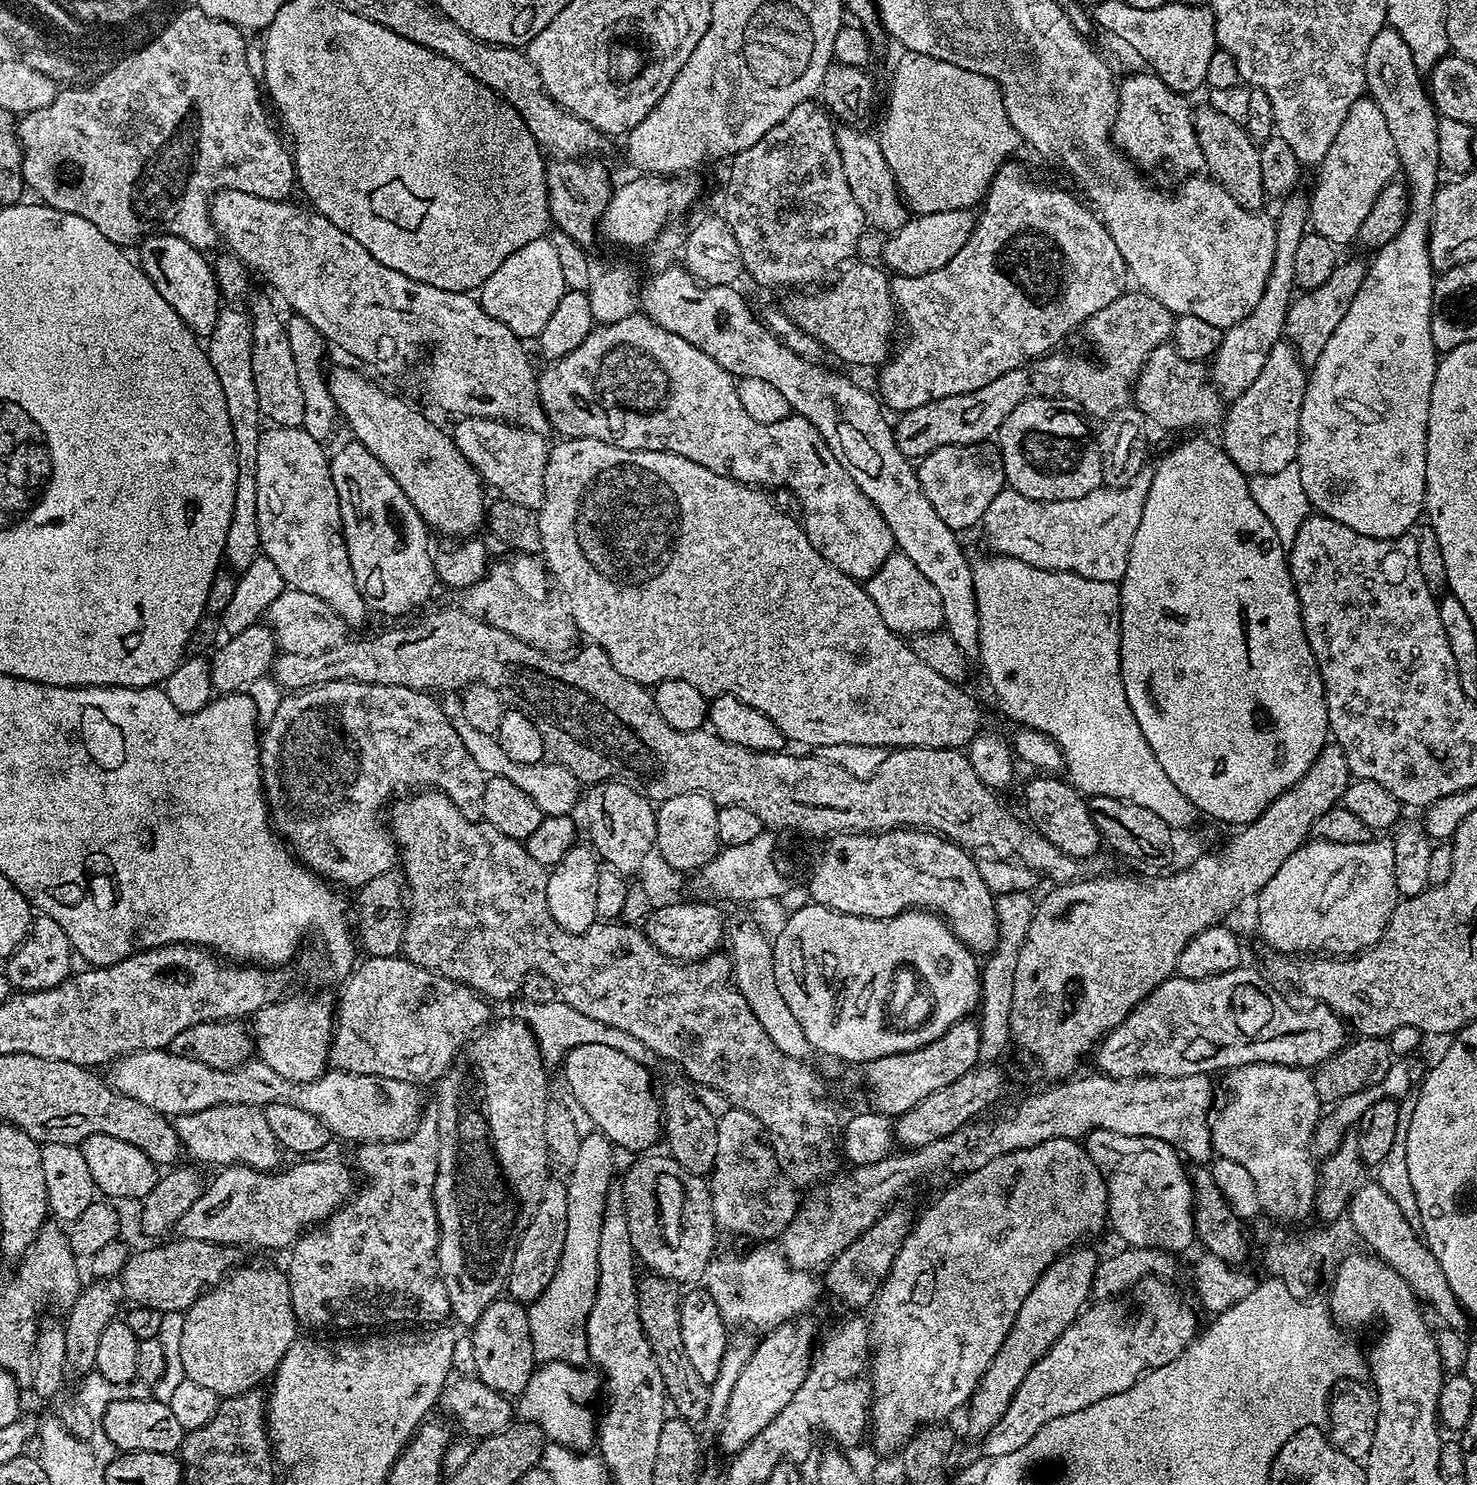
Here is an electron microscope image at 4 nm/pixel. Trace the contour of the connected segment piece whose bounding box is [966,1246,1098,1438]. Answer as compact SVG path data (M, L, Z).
M1077 1247L1059 1256L1045 1270L1042 1278L1038 1278L1034 1290L1026 1294L1026 1302L1022 1302L1022 1310L1018 1310L1018 1318L1010 1334L1002 1342L998 1354L994 1354L986 1374L982 1374L978 1386L972 1392L971 1400L966 1405L968 1428L976 1438L985 1436L999 1422L1002 1414L1006 1414L1006 1406L1010 1406L1018 1386L1022 1386L1022 1378L1026 1378L1034 1362L1038 1362L1048 1353L1052 1343L1076 1321L1076 1317L1089 1303L1098 1256L1084 1247Z

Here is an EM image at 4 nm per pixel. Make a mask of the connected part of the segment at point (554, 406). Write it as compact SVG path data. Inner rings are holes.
M637 314L630 318L622 318L622 322L593 327L592 333L584 339L582 346L578 346L578 350L561 356L559 360L549 363L547 367L548 369L545 372L541 371L538 376L540 401L544 407L544 413L548 415L549 425L555 431L557 428L561 432L559 434L561 437L598 438L607 444L639 452L642 450L669 452L678 454L682 458L690 458L690 462L698 462L698 466L706 466L706 470L714 470L714 474L737 480L739 484L750 484L765 490L788 487L796 495L796 500L800 503L801 510L804 511L804 516L802 515L804 530L812 545L818 550L818 554L822 554L822 558L826 558L826 562L838 566L838 570L842 570L842 574L855 580L868 581L880 568L881 559L892 555L894 548L890 526L886 526L886 522L882 518L882 514L878 514L874 502L870 502L866 498L866 494L862 494L862 490L858 490L854 478L850 478L850 474L846 474L846 470L842 470L842 462L838 462L838 458L834 458L830 446L826 446L822 434L818 434L818 430L809 420L789 414L786 418L782 418L782 422L770 422L769 424L754 422L754 418L750 418L750 414L746 414L746 410L742 410L742 402L738 399L736 389L737 377L722 370L722 366L718 366L718 362L714 362L714 358L710 358L710 354L702 354L702 350L698 350L698 346L690 346L690 342L686 342L686 338L678 338L678 334L670 334L670 330L662 330L662 326L658 326L647 316Z

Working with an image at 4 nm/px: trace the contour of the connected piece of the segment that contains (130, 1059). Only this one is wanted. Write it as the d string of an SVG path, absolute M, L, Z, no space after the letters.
M171 1050L135 1052L111 1061L106 1083L150 1110L175 1118L206 1110L210 1106L254 1106L261 1110L270 1104L298 1106L306 1114L314 1114L333 1137L353 1140L353 1145L378 1144L386 1140L402 1140L416 1130L422 1119L421 1089L415 1084L395 1078L357 1076L350 1072L325 1071L318 1080L295 1084L282 1074L274 1074L258 1058L249 1059L239 1068L218 1070L190 1058L178 1058Z

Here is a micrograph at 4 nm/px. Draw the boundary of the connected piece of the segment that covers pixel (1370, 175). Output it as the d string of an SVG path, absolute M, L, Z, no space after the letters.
M1361 98L1350 106L1346 114L1346 122L1342 122L1342 130L1338 130L1338 138L1330 142L1330 150L1326 150L1326 158L1318 166L1320 177L1316 180L1316 189L1310 192L1308 215L1311 227L1322 238L1331 244L1343 246L1352 244L1358 234L1358 226L1370 214L1370 206L1374 206L1374 198L1382 194L1382 190L1397 179L1400 172L1400 159L1394 150L1394 138L1390 138L1390 130L1386 130L1386 118L1382 118L1382 110L1370 98Z

